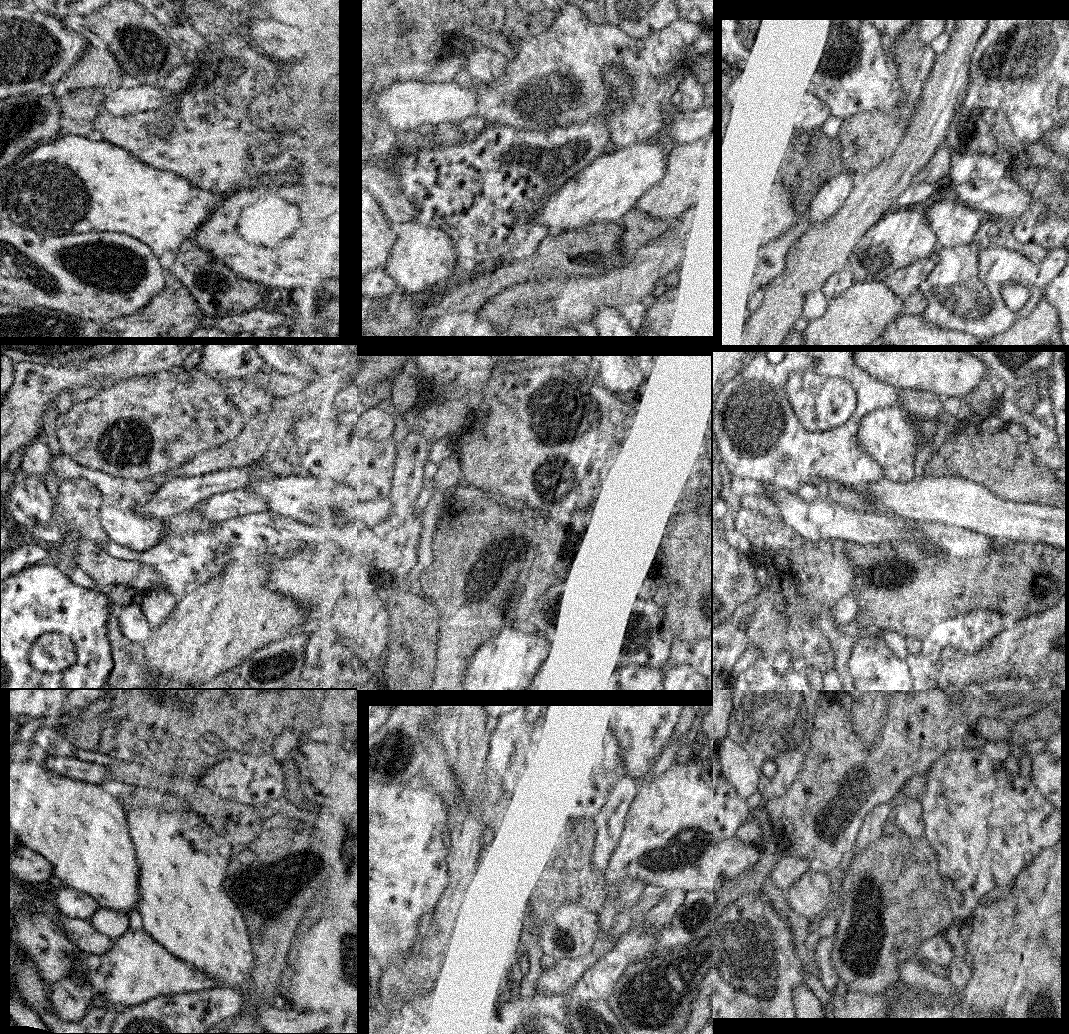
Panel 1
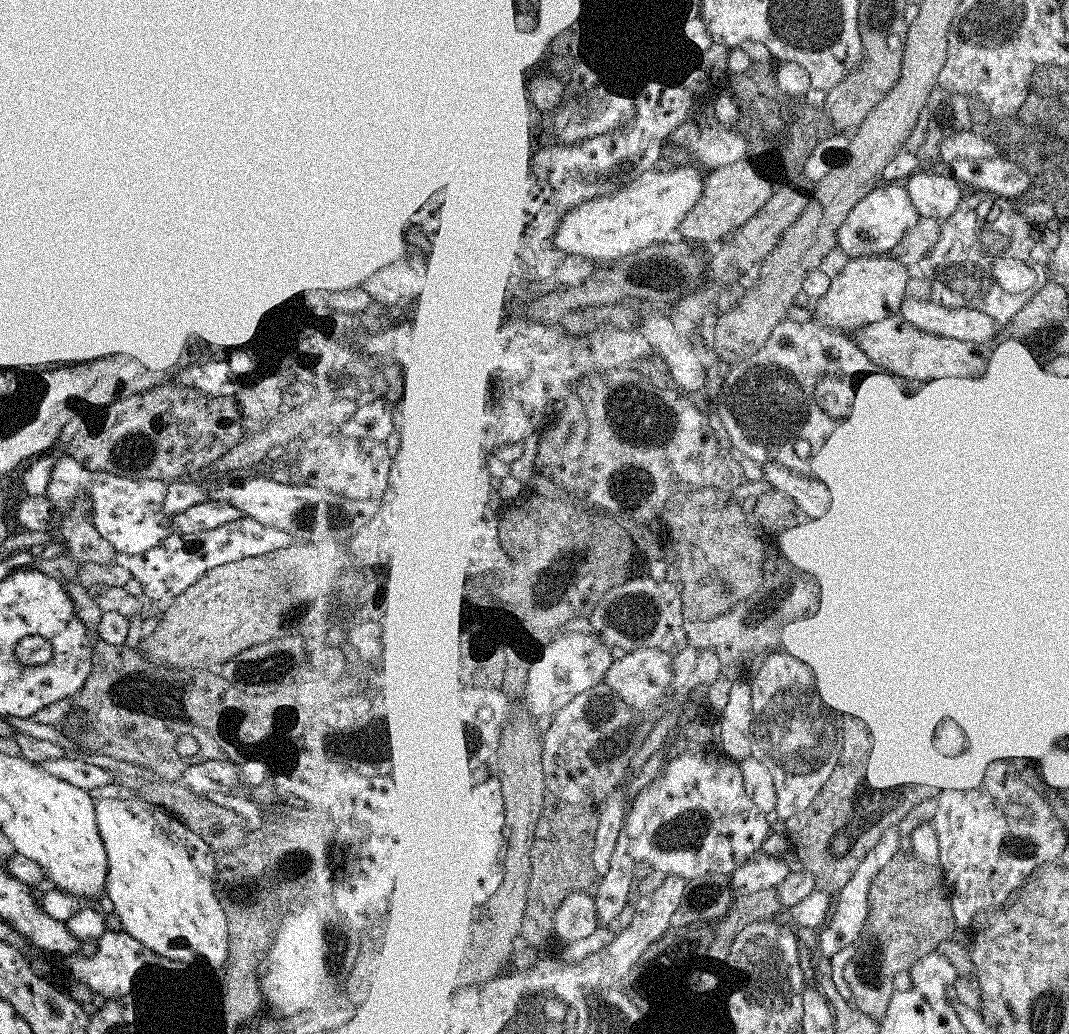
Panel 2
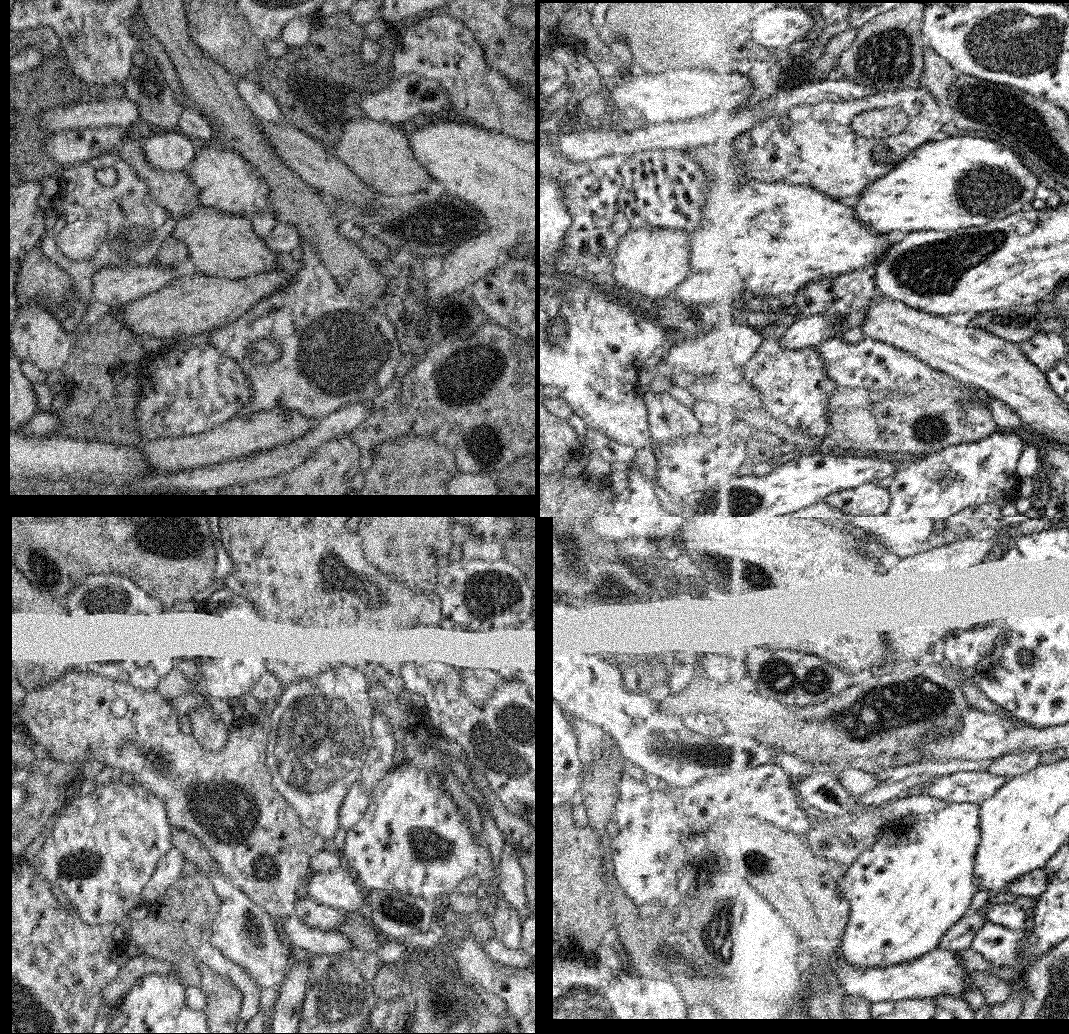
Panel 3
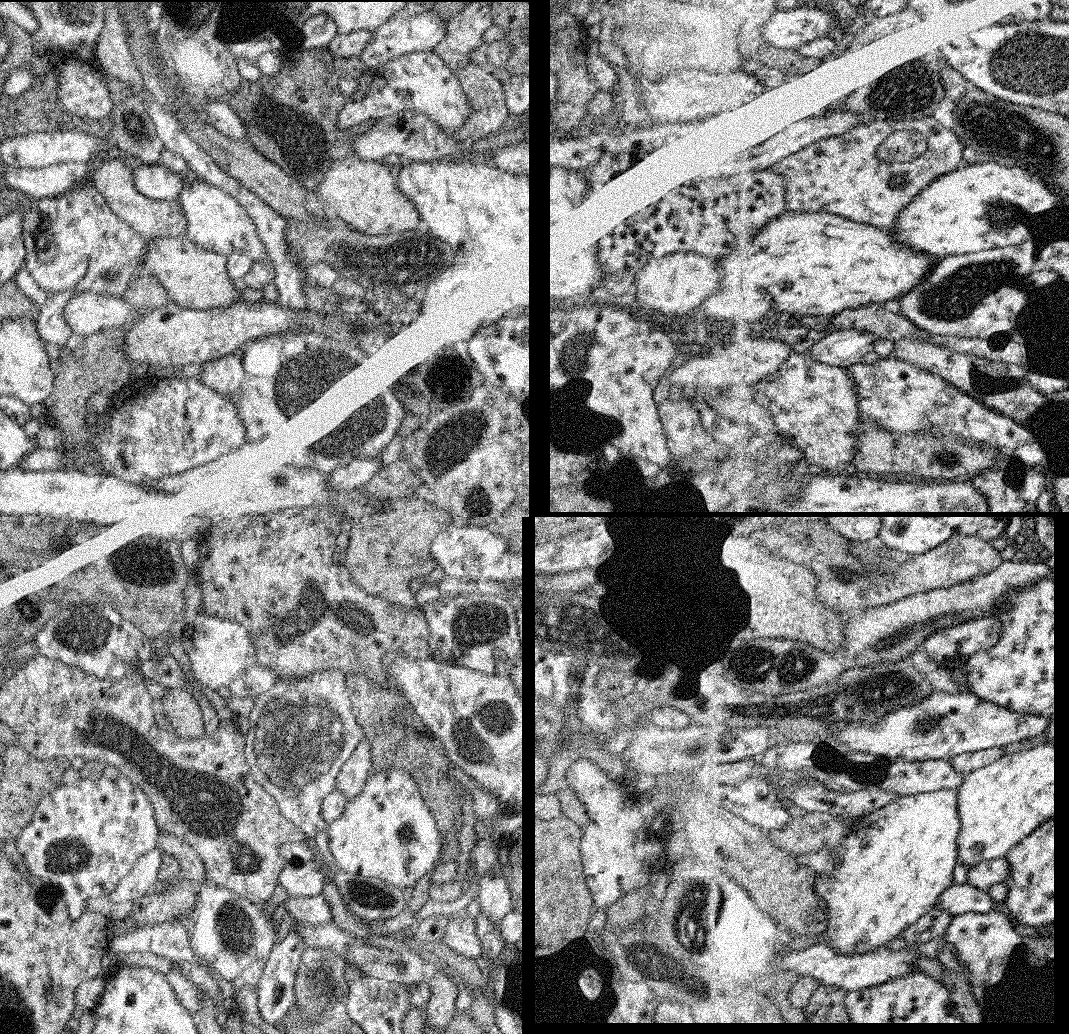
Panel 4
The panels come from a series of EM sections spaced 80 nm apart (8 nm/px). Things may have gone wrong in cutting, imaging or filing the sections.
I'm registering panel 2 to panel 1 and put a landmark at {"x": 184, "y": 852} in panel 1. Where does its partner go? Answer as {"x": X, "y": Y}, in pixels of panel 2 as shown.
{"x": 163, "y": 854}

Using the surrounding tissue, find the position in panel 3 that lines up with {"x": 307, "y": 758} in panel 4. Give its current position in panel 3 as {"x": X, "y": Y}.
{"x": 325, "y": 764}

